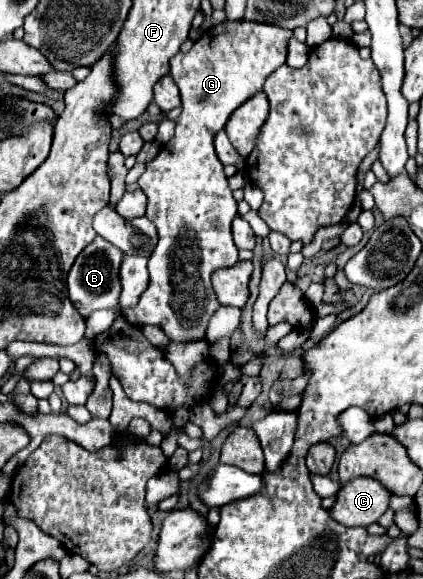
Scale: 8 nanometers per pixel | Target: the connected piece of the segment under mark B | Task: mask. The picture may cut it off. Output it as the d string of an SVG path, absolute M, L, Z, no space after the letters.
M97 236L75 260L75 264L69 270L67 276L67 288L69 298L73 306L83 314L89 316L97 310L109 310L119 308L119 294L121 294L121 282L119 282L119 268L123 262L123 252L113 246L109 240Z

